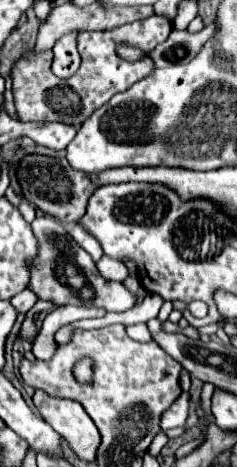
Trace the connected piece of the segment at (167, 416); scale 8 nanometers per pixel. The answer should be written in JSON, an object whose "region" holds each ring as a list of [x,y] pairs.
{"region":[[[184,392],[180,394],[172,406],[164,412],[164,416],[160,418],[160,428],[168,430],[168,428],[176,428],[176,426],[184,426],[186,418],[188,418],[188,404],[190,404],[190,396]]]}

